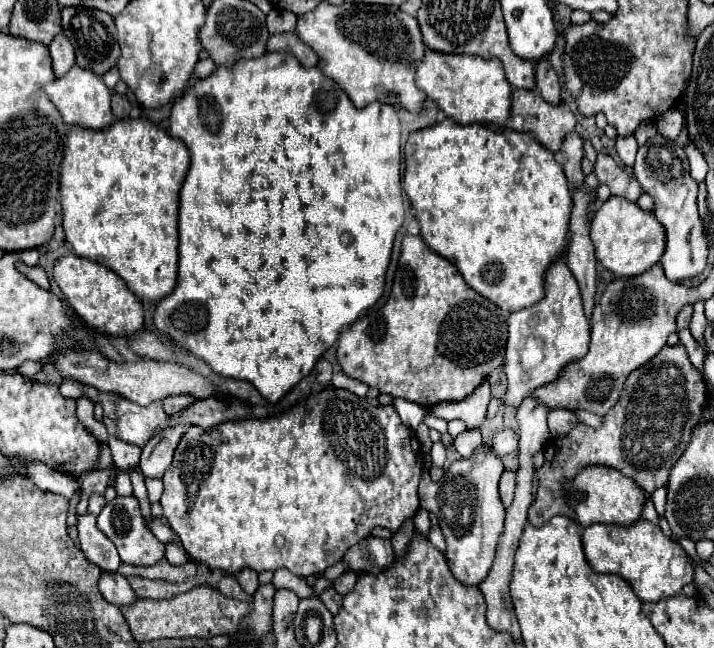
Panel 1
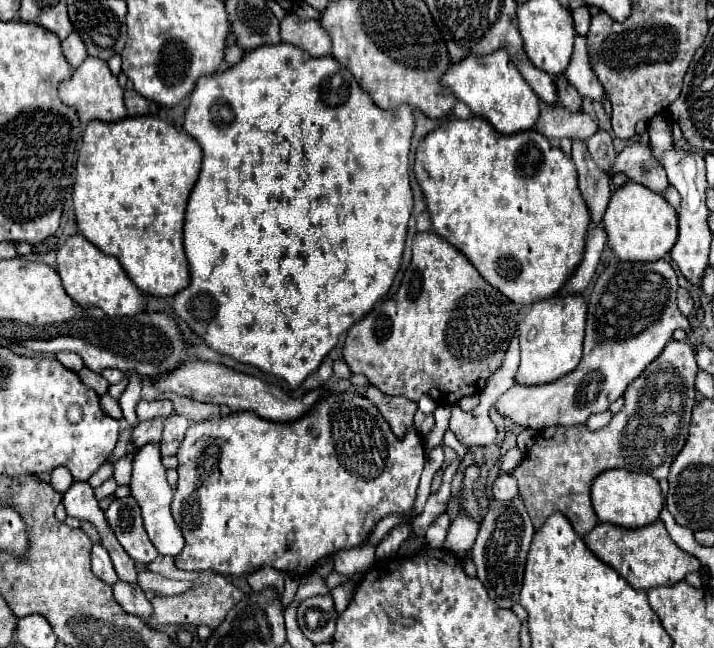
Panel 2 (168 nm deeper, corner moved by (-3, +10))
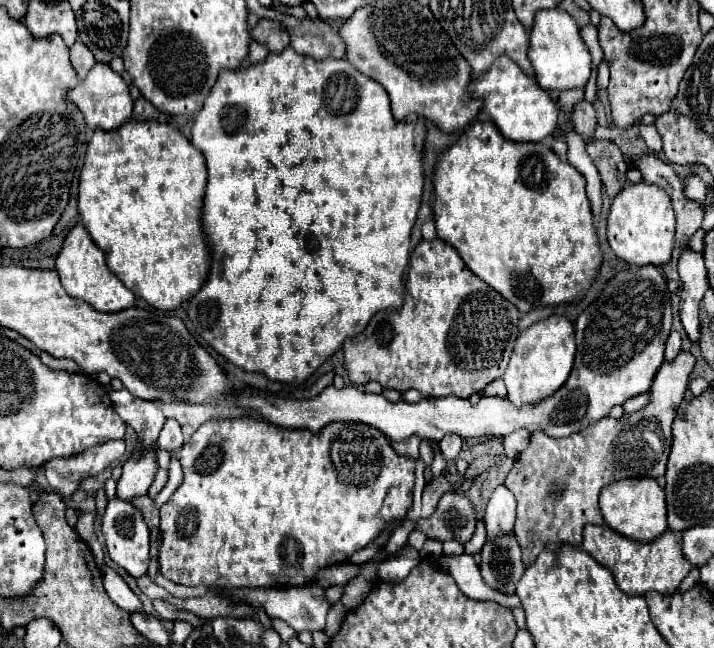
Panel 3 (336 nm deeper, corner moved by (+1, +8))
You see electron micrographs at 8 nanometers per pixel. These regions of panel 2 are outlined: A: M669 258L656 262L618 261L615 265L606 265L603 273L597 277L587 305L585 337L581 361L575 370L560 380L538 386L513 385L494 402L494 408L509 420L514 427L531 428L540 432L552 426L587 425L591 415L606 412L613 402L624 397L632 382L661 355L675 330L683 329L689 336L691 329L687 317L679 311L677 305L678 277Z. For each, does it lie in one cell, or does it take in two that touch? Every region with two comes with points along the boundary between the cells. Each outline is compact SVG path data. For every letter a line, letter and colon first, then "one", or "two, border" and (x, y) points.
A: one

